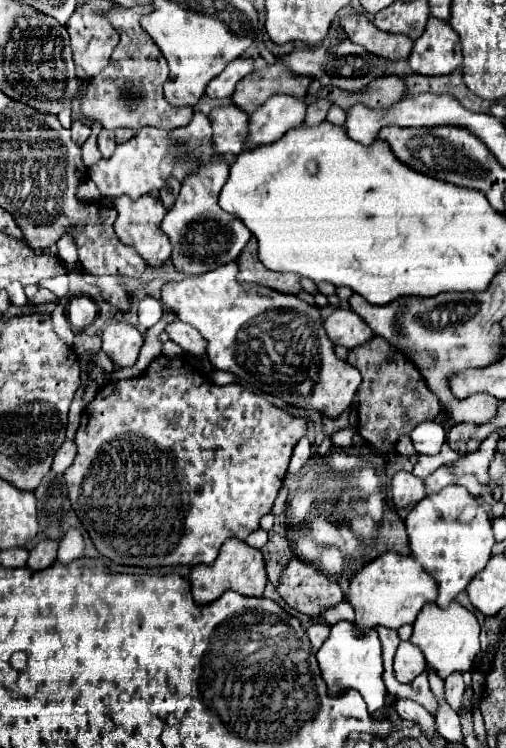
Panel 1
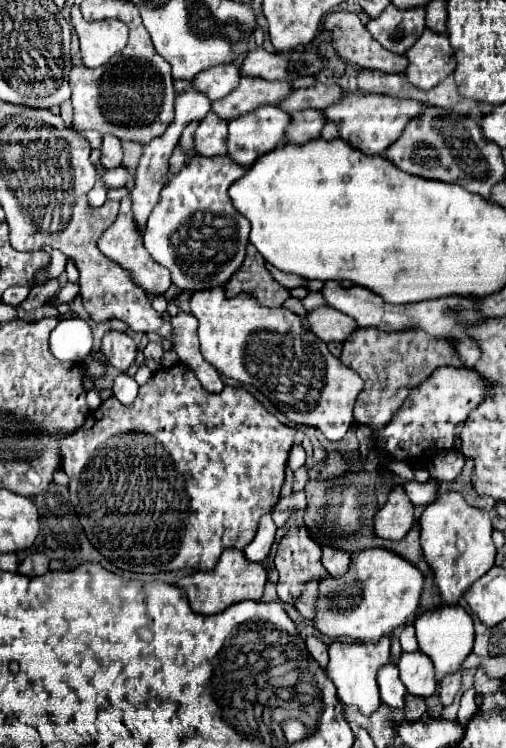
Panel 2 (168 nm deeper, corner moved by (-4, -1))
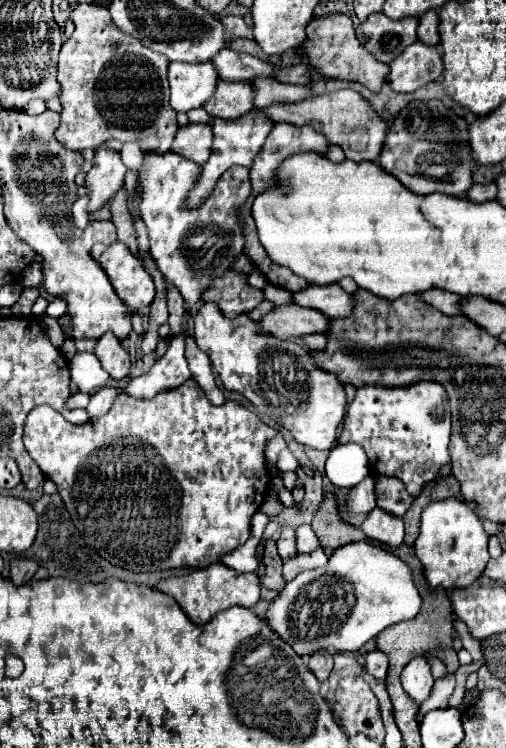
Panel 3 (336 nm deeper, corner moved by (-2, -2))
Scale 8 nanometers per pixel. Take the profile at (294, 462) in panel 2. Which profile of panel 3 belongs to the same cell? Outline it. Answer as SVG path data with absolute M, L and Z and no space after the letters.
M282 449L280 455L278 455L278 469L282 471L296 471L298 463L294 459L294 455L288 451L288 449Z

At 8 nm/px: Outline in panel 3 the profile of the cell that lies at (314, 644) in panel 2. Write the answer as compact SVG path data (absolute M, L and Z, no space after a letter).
M320 653L320 655L308 657L308 669L316 675L318 681L326 681L332 671L332 655Z

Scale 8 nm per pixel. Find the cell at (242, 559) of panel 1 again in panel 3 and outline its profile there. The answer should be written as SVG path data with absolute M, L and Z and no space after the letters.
M212 563L206 569L198 569L198 571L192 571L188 575L162 579L156 585L156 589L164 591L172 599L176 599L180 609L186 613L186 617L194 625L204 625L216 613L220 613L220 611L224 611L228 607L234 607L234 605L252 607L260 599L260 583L258 583L256 573L236 573L234 569L228 569L222 563Z

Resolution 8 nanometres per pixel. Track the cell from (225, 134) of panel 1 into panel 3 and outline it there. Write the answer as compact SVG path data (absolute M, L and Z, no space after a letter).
M188 123L186 127L180 127L170 151L184 155L186 159L202 165L208 161L208 155L212 151L212 127L204 123Z

